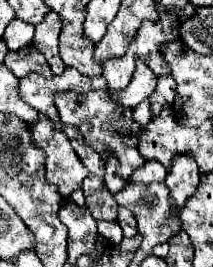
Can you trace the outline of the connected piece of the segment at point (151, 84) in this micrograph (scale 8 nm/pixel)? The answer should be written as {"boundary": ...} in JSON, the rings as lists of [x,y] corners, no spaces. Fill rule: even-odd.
{"boundary":[[[137,63],[131,83],[121,91],[109,91],[109,97],[113,103],[125,109],[135,109],[141,101],[145,101],[151,95],[151,91],[155,89],[155,83],[157,83],[155,73],[145,63]]]}

